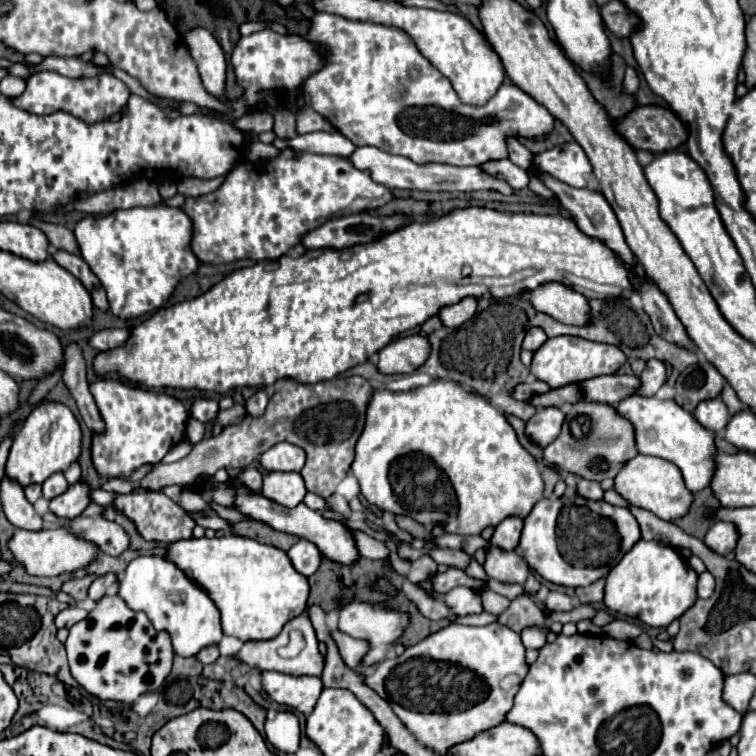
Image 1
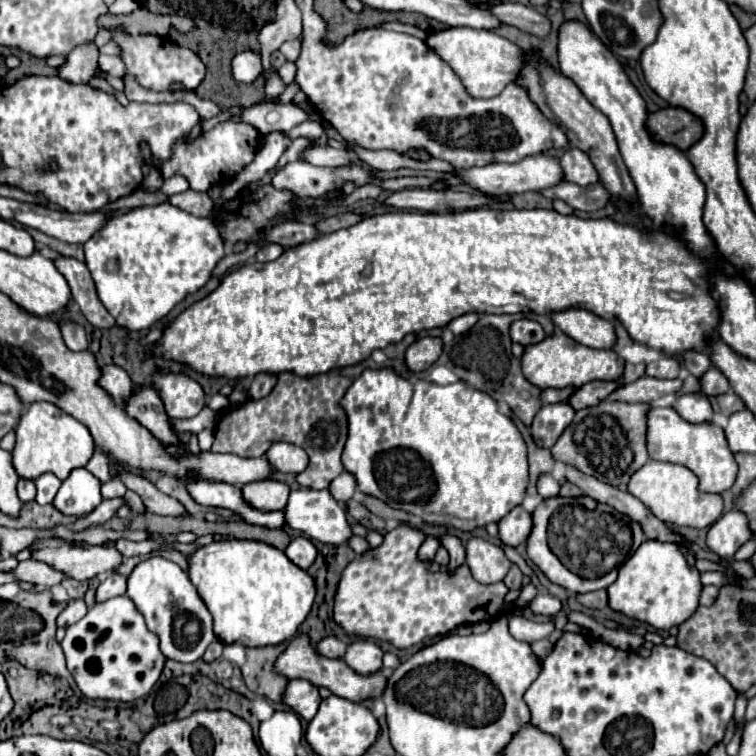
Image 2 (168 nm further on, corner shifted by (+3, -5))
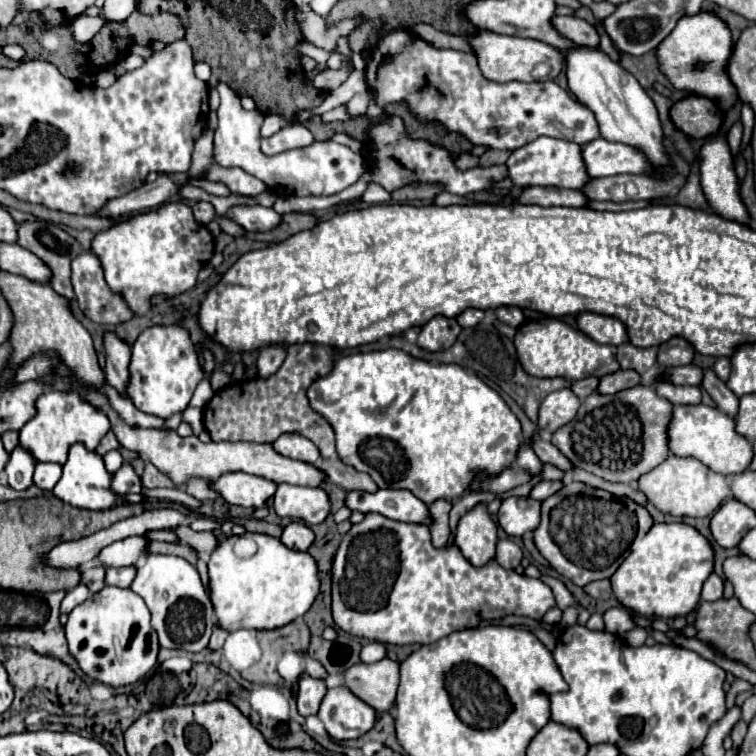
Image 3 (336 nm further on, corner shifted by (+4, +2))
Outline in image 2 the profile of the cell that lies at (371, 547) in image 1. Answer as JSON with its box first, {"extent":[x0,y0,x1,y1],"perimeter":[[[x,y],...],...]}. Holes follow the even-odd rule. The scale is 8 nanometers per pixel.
{"extent":[283,489,351,545],"perimeter":[[[297,489],[289,493],[289,501],[283,509],[285,513],[285,523],[295,529],[305,533],[311,539],[317,539],[321,543],[331,543],[331,545],[339,545],[339,543],[347,543],[347,539],[351,537],[351,527],[347,523],[345,511],[341,509],[341,505],[333,499],[333,495],[329,493],[329,489]]]}

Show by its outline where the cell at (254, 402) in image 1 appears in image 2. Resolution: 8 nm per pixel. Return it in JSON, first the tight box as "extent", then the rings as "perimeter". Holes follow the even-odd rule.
{"extent":[249,373,277,399],"perimeter":[[[259,373],[253,377],[253,383],[249,387],[249,397],[251,399],[261,399],[265,395],[269,395],[269,391],[275,387],[277,383],[277,375],[273,373]]]}

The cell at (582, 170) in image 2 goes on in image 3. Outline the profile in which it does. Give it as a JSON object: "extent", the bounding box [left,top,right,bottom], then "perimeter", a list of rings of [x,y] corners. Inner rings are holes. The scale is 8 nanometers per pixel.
{"extent":[582,138,654,178],"perimeter":[[[596,138],[582,146],[582,160],[588,176],[592,178],[654,172],[642,152],[620,142],[608,142],[604,138]]]}

